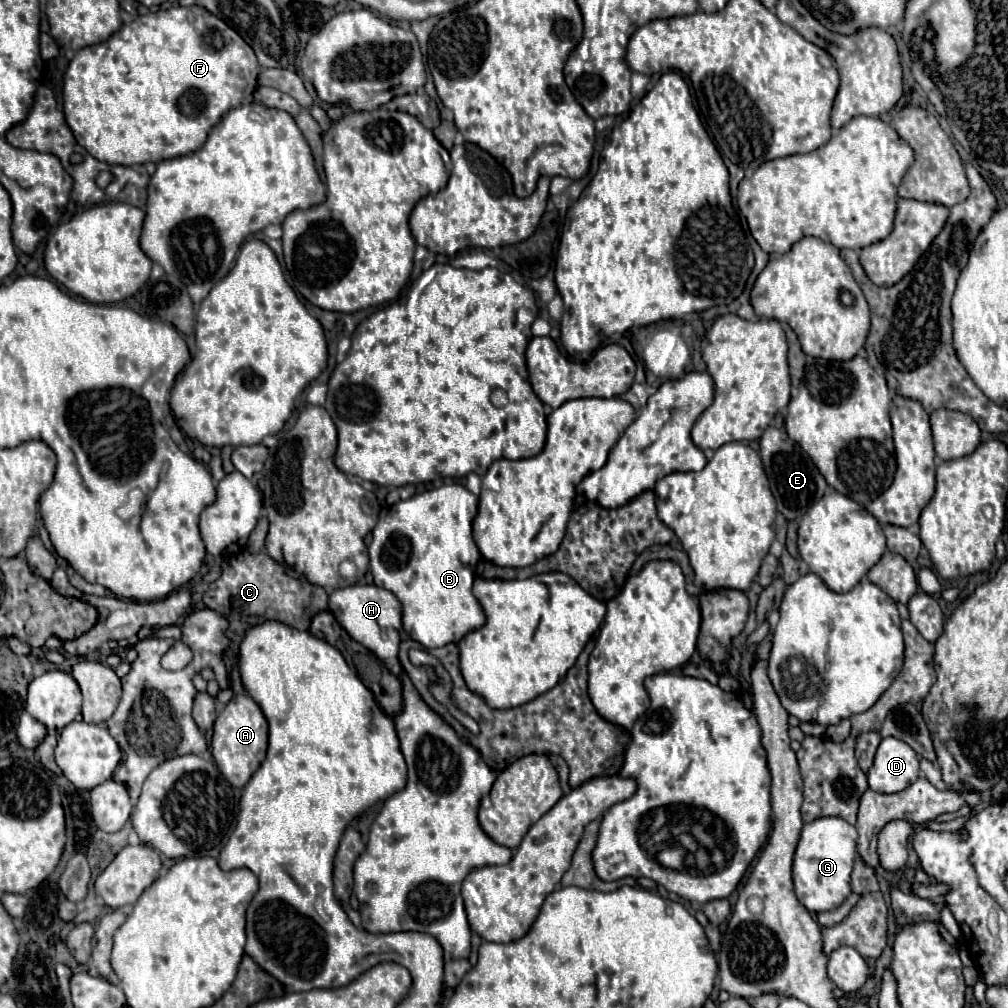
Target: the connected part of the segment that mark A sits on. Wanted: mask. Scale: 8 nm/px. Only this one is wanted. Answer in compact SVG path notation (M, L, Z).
M248 694L234 696L214 722L212 756L220 772L232 786L242 788L266 758L266 748L268 748L268 722L260 706Z

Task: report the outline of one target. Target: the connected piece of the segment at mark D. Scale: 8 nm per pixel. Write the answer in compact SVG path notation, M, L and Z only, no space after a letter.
M884 738L878 746L872 768L868 770L868 784L874 792L900 792L918 780L918 762L916 752L908 744L902 744L898 738Z

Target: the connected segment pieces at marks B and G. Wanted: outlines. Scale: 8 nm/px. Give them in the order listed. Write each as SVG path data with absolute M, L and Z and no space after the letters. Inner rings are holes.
M447 481L440 488L396 502L372 530L374 540L368 548L368 554L374 584L396 594L396 598L402 604L404 630L410 634L412 640L420 642L424 648L440 648L450 642L458 642L462 636L482 628L482 624L486 622L482 606L472 593L474 569L480 560L478 546L472 538L472 520L476 512L478 496L474 496L462 484Z
M838 816L818 818L810 824L804 824L800 832L800 840L794 852L794 888L800 904L808 912L826 912L838 908L850 894L852 894L852 882L850 874L854 868L856 858L856 828L852 824L846 824L846 820Z

